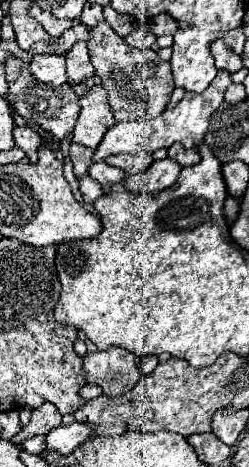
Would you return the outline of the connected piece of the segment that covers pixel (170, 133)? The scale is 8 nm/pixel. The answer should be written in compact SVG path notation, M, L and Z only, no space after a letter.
M220 70L216 74L216 78L210 82L208 90L204 90L204 94L184 94L184 98L178 102L178 106L174 110L166 108L164 114L146 120L146 122L136 122L136 120L126 120L126 122L118 122L114 124L104 140L100 142L100 146L94 152L94 162L102 162L108 156L114 154L138 154L138 152L148 152L152 154L158 148L170 148L174 142L180 142L184 148L192 148L196 142L200 142L208 130L208 122L212 112L224 102L224 92L226 88L232 84L230 80L230 72Z

